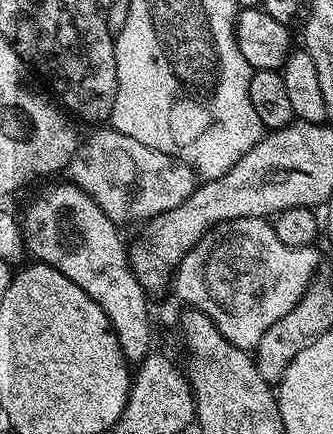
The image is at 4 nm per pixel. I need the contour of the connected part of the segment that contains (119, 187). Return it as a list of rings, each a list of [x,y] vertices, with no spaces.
[[[111,125],[93,131],[96,132],[85,143],[83,140],[77,146],[68,162],[66,175],[75,187],[81,187],[98,204],[113,223],[143,224],[155,215],[178,209],[178,205],[196,191],[196,171],[180,159],[150,149],[150,145],[142,145],[142,141],[126,137],[126,133],[118,133]]]

